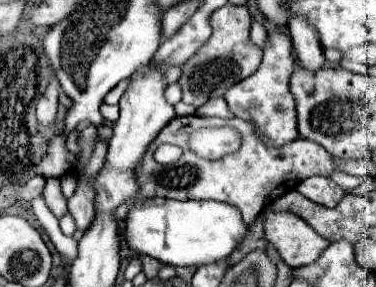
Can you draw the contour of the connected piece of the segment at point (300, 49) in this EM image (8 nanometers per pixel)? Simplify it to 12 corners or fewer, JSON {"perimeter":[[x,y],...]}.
{"perimeter":[[304,16],[288,20],[300,66],[320,70],[324,48]]}

